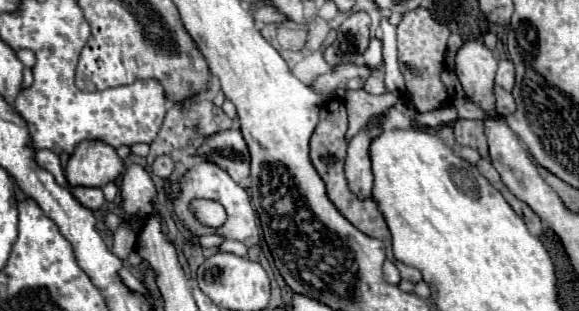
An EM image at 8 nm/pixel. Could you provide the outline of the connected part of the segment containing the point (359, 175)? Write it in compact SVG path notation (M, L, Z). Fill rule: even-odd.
M371 116L369 122L351 138L347 148L347 162L345 162L345 176L349 182L349 188L357 196L371 196L373 188L373 172L371 172L371 156L369 146L371 142L383 132L383 126L379 122L379 116Z

